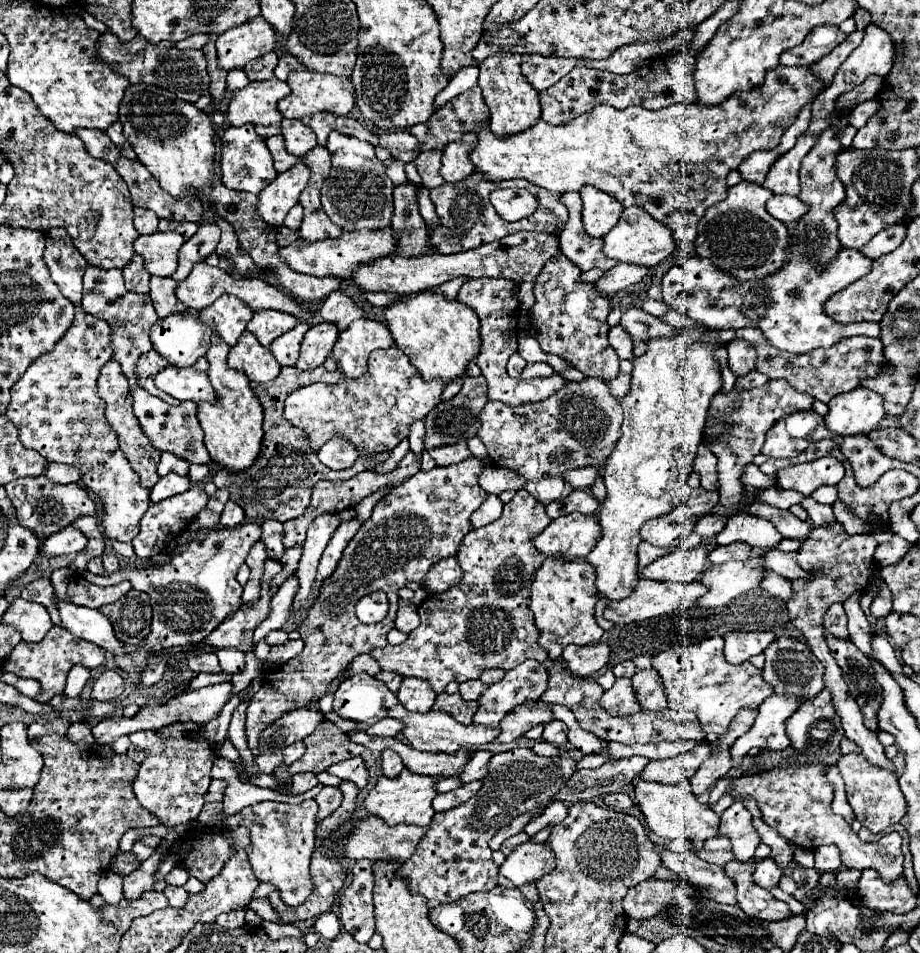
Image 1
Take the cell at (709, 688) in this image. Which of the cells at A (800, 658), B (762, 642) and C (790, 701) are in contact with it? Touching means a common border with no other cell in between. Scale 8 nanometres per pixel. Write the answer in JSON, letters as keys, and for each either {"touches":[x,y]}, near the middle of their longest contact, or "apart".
{"A":{"touches":[762,677]},"B":{"touches":[726,659]},"C":{"touches":[764,700]}}

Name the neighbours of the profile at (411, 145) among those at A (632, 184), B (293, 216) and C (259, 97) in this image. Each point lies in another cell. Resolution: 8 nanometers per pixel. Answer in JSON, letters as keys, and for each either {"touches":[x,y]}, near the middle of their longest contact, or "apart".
{"A":{"touches":[416,138]},"B":"apart","C":"apart"}

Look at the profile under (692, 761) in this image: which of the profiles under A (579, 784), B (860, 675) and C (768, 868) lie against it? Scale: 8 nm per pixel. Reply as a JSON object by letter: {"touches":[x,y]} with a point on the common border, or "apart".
{"A":{"touches":[644,767]},"B":"apart","C":"apart"}

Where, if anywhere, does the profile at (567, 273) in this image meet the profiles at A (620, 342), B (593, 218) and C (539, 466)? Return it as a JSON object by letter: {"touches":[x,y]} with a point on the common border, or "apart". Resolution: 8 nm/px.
{"A":{"touches":[611,346]},"B":"apart","C":{"touches":[599,377]}}

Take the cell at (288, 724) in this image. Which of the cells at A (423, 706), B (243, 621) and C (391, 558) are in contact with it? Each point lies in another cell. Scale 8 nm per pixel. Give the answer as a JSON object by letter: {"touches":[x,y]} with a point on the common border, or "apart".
{"A":"apart","B":"apart","C":{"touches":[274,722]}}

